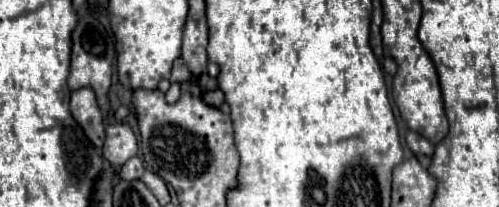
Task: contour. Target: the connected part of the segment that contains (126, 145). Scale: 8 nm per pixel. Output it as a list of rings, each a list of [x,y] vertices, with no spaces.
[[[109,124],[105,130],[105,146],[103,146],[103,156],[109,160],[115,168],[123,166],[131,156],[137,154],[137,138],[133,130],[127,124]]]

